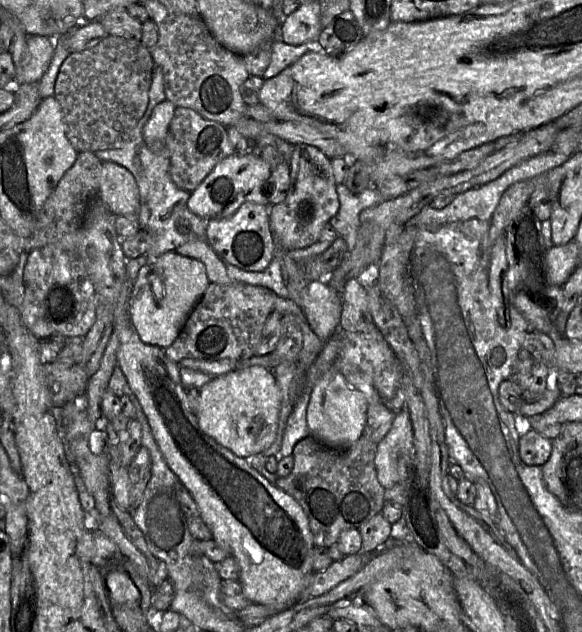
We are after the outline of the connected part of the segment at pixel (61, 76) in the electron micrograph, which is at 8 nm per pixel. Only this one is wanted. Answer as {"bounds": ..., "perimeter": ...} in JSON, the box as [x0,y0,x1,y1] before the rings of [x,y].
{"bounds":[54,36,154,153],"perimeter":[[[108,36],[90,49],[70,53],[57,75],[54,96],[64,115],[67,137],[78,153],[113,150],[126,144],[146,111],[154,67],[150,49],[140,41],[118,36]]]}

